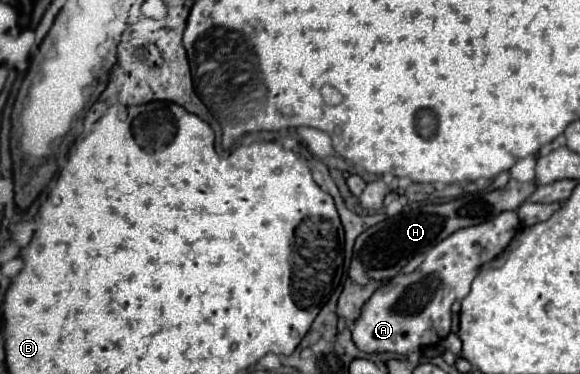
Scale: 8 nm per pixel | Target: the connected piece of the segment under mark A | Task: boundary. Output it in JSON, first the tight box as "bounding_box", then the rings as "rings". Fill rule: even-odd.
{"bounding_box":[352,211,518,353],"rings":[[[504,211],[486,223],[456,231],[454,235],[432,247],[414,273],[396,275],[368,299],[358,323],[352,329],[352,339],[358,349],[366,353],[410,353],[442,341],[450,333],[452,303],[462,301],[470,293],[470,285],[476,277],[478,265],[498,257],[508,247],[518,229],[518,213]]]}

